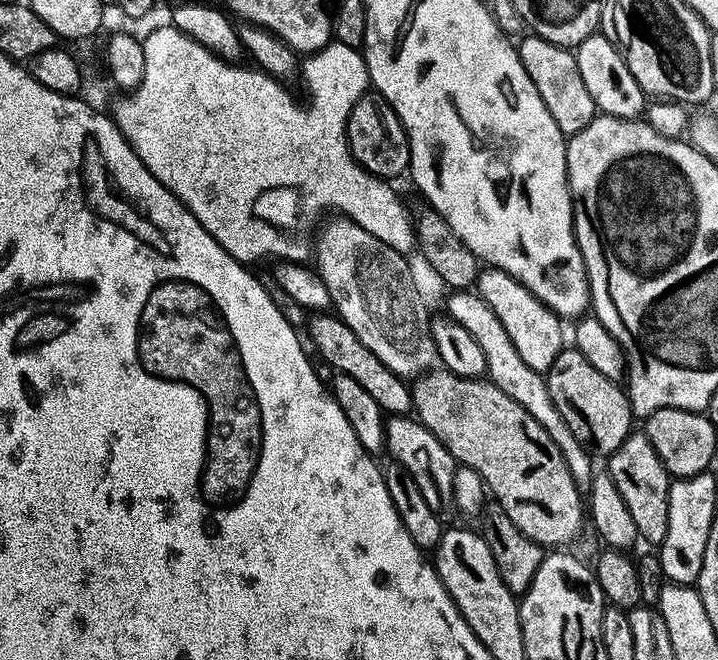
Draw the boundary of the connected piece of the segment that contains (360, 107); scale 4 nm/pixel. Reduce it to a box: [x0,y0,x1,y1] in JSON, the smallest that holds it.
[348,94,412,181]

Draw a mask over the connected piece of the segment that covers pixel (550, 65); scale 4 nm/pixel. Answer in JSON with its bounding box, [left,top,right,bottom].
[518,34,598,137]

